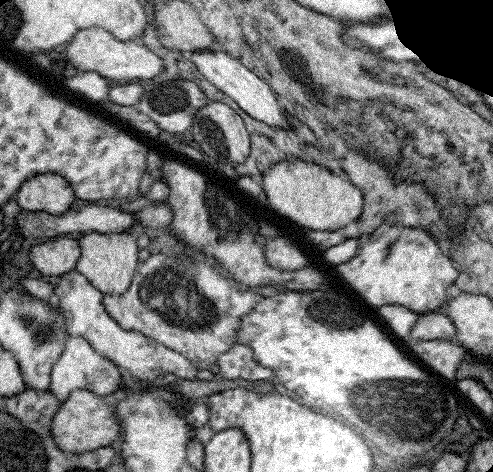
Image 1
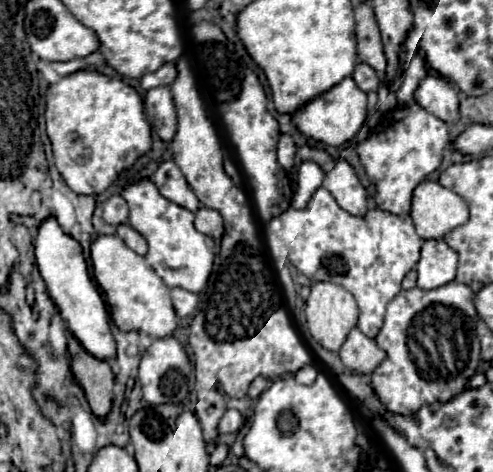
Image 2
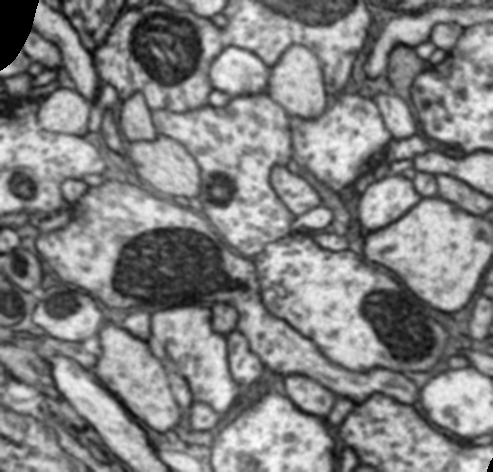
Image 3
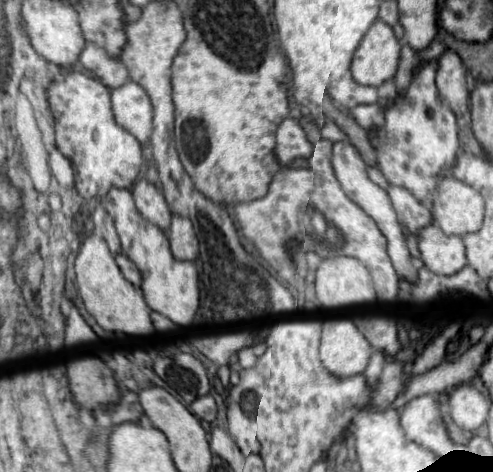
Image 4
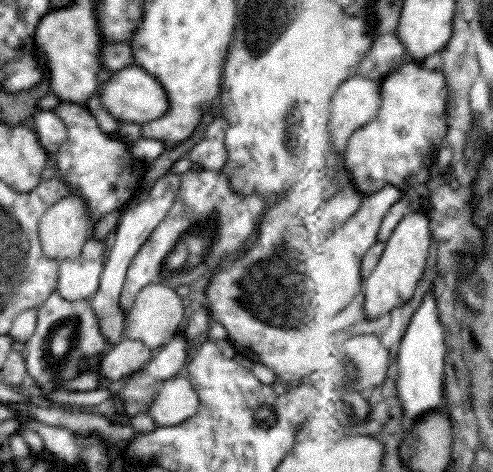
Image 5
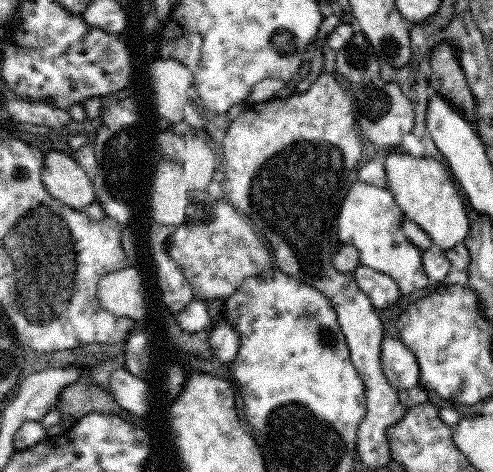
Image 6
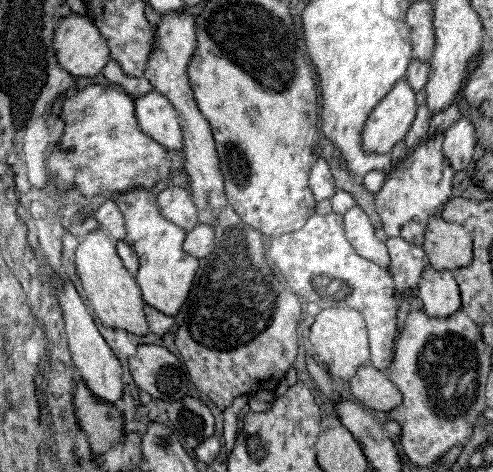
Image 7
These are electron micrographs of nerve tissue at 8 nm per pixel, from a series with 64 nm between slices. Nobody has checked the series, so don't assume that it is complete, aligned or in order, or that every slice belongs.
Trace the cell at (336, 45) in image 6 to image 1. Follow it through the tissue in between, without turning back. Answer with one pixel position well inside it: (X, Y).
(121, 95)

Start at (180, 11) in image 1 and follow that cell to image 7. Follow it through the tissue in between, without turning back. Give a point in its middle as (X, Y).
(101, 420)

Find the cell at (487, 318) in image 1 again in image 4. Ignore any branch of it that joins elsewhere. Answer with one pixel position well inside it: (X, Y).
(54, 35)

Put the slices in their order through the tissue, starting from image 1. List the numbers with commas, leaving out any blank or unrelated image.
1, 5, 4, 7, 6, 3, 2

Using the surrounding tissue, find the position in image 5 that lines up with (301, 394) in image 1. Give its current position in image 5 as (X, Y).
(226, 81)

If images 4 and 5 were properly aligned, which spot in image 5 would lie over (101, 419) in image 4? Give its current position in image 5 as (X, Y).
(425, 471)

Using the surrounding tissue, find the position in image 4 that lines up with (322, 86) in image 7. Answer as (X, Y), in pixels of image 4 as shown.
(291, 66)

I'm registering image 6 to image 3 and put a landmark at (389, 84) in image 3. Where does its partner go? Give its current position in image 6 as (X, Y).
(104, 385)

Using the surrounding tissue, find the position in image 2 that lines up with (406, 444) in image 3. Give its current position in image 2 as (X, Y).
(133, 13)

